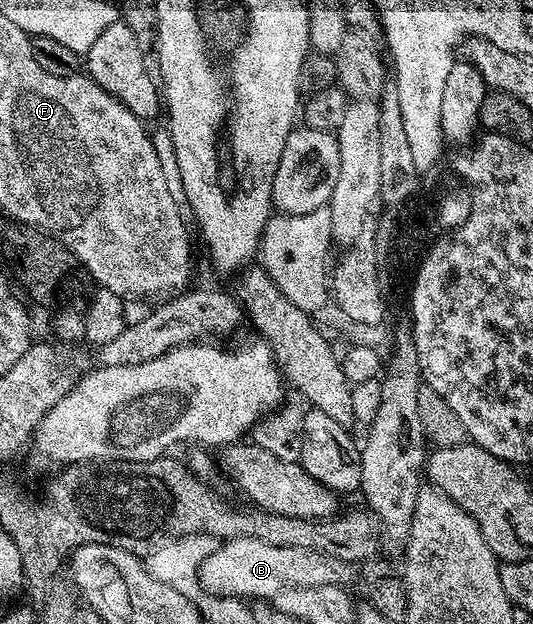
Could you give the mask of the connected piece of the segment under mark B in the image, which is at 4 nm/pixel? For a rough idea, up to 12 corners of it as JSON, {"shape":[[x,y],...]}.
{"shape":[[251,536],[219,543],[198,571],[203,593],[273,598],[346,586],[355,565]]}

